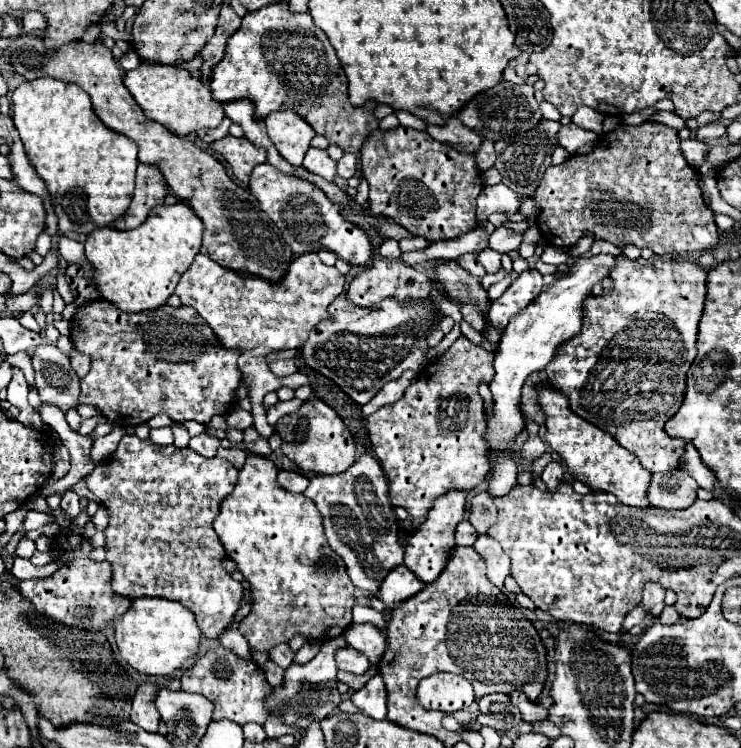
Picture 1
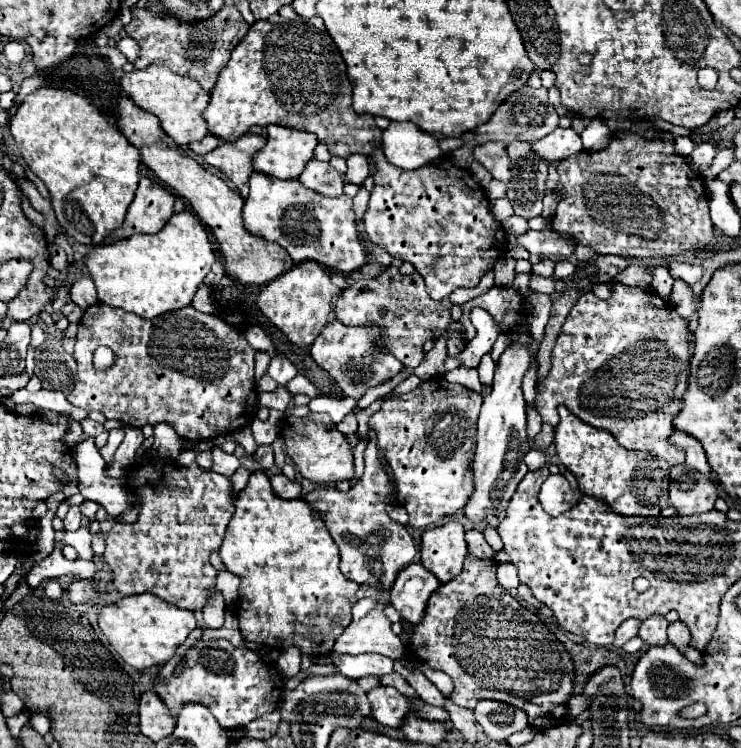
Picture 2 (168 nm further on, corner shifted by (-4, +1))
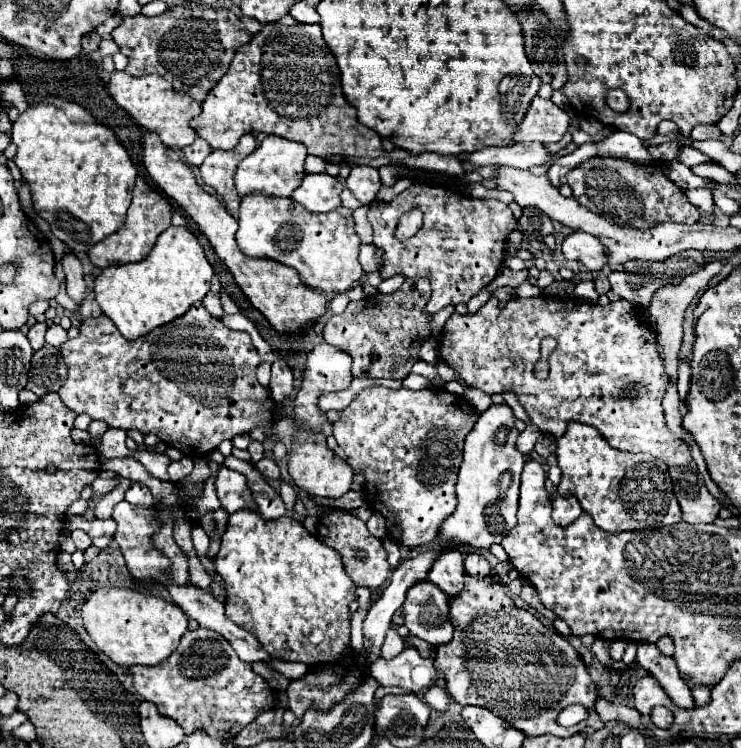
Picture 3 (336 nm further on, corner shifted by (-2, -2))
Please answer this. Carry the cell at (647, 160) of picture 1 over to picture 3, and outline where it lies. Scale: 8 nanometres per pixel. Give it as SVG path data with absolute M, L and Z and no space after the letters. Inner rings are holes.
M592 157L582 165L574 167L566 175L566 179L574 191L574 199L578 199L590 211L602 213L602 217L618 221L618 225L650 229L650 225L662 221L696 223L700 219L698 209L686 199L682 189L664 175L664 171L658 165L646 169L644 165L628 159Z

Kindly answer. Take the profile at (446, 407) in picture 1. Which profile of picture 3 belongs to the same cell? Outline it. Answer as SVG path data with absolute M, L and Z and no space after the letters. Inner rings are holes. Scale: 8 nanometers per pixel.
M366 387L362 389L346 409L338 411L340 419L334 421L334 437L338 441L338 445L344 449L346 453L346 463L352 467L354 473L362 473L366 483L364 483L364 497L366 497L366 503L370 505L372 511L380 513L384 519L386 519L386 529L388 529L388 537L392 541L396 541L398 545L406 545L406 547L422 547L422 545L428 545L436 539L438 535L438 525L442 525L444 517L450 515L454 511L454 485L456 485L456 475L458 475L458 465L462 463L462 445L464 445L464 437L472 431L476 419L478 419L478 413L476 409L466 403L462 397L456 397L452 393L448 393L446 389L442 387L430 387L430 389L420 389L420 391L412 391L412 389L398 389L398 391L392 391L392 389L386 389L386 387Z

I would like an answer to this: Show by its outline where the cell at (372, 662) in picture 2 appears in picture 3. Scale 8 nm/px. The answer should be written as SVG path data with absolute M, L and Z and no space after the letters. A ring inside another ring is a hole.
M408 647L398 657L386 661L376 659L370 665L370 675L380 685L398 685L414 693L422 693L438 679L432 659L422 659L416 649Z

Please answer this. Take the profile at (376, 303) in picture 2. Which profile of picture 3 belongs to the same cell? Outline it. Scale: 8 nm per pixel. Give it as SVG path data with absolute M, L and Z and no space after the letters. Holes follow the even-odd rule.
M424 277L406 279L396 293L366 297L350 303L342 315L332 315L324 325L322 339L352 357L354 377L386 377L402 381L418 361L420 343L430 337L430 315L424 313L430 293L430 281Z

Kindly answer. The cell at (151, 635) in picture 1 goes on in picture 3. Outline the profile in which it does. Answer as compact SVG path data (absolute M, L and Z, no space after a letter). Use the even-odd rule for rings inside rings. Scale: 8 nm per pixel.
M102 587L94 591L82 607L82 621L96 647L122 667L160 663L176 651L180 637L188 629L188 617L178 605L128 587Z

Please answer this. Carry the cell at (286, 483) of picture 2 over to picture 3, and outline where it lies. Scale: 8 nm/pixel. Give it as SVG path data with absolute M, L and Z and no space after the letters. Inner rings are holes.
M226 457L222 461L224 467L232 469L232 471L238 471L242 473L246 479L248 479L248 487L254 495L254 501L258 505L258 513L266 519L266 521L274 521L274 519L280 519L282 515L286 515L286 507L280 499L280 495L268 485L266 479L260 477L260 473L246 461L240 461L236 457Z

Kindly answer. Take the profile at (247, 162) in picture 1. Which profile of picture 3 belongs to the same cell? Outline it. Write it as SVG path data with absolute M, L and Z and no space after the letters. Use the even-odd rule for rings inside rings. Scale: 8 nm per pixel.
M244 135L238 143L236 149L232 151L212 151L204 163L200 165L200 175L204 185L212 187L224 201L226 211L238 219L238 209L240 209L240 201L238 201L238 193L234 189L234 171L238 167L238 163L250 155L256 149L256 139L254 135Z

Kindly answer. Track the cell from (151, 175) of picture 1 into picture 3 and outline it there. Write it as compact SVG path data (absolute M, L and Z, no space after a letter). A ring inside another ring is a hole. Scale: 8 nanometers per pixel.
M138 177L136 185L134 185L132 205L128 209L124 225L116 233L112 233L110 237L106 237L104 241L96 243L90 249L90 253L88 253L90 261L100 269L110 267L110 265L124 265L124 263L142 261L152 251L158 235L162 231L166 231L170 225L172 225L172 207L168 205L168 201L156 189L152 189L142 177Z

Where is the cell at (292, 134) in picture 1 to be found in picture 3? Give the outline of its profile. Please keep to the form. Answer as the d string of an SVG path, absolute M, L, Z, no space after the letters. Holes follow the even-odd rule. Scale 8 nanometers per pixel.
M266 137L260 147L242 159L242 163L236 169L234 183L238 197L246 197L252 193L264 193L272 197L290 197L292 191L302 183L304 177L304 159L306 159L306 147L298 145L296 141L286 141L280 137Z

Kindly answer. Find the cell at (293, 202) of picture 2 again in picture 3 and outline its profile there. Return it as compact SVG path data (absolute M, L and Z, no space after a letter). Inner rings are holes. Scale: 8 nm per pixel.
M254 193L240 203L236 243L246 257L272 259L296 269L300 279L314 289L344 293L364 275L358 263L360 237L354 233L354 219L346 207L314 215L296 201Z

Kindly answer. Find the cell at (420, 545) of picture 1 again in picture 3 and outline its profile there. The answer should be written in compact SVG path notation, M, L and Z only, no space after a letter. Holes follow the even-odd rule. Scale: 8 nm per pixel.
M458 549L442 553L438 563L428 573L428 579L440 587L448 597L456 597L464 589L464 555Z

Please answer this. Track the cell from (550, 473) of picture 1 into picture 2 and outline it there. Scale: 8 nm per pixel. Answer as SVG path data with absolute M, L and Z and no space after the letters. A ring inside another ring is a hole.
M550 474L540 488L540 504L550 516L570 510L582 498L580 490L572 490L564 474Z

